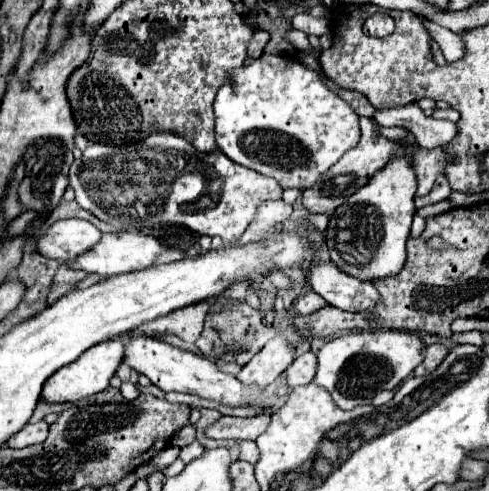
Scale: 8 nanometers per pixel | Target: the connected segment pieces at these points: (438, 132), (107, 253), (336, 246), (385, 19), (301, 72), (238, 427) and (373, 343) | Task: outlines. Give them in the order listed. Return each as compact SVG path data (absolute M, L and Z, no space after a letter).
M415 103L393 109L377 109L373 119L383 127L407 127L413 133L415 141L425 149L447 145L457 135L457 123L425 117L423 109Z
M123 231L123 233L105 233L103 239L99 241L99 245L95 249L91 249L85 255L81 255L79 259L75 259L69 265L75 267L75 269L83 269L87 273L99 273L101 277L111 277L111 275L119 275L119 273L133 271L133 269L149 267L163 249L165 247L153 235L127 233L127 231Z
M397 157L335 209L327 227L327 247L331 261L343 273L359 281L375 281L401 271L405 265L405 241L415 215L415 187L415 173L411 171L409 159Z
M375 13L363 23L363 33L375 35L375 37L385 37L385 35L393 33L393 29L395 29L395 23L385 13Z
M261 55L233 71L233 81L225 83L215 97L215 139L235 163L277 179L283 189L313 187L355 143L359 143L359 115L337 93L327 89L315 71L305 69L299 59L283 55Z
M269 415L257 417L221 417L205 429L207 437L213 439L249 439L255 441L269 427Z
M361 331L357 335L339 335L323 343L317 353L317 373L313 383L329 391L335 405L353 409L367 405L383 389L397 389L421 363L423 343L407 331Z

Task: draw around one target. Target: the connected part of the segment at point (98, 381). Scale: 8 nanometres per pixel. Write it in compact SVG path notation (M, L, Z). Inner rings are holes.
M109 339L109 341L93 345L79 359L75 359L71 365L65 365L63 369L53 373L45 381L41 399L51 401L51 403L65 403L65 401L75 403L83 397L89 397L89 395L95 395L95 393L107 389L111 377L117 373L117 367L123 361L123 351L125 351L125 343L121 339Z

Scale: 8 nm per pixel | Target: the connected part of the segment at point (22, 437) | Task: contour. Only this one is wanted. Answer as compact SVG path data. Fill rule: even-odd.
M39 421L35 425L27 423L19 433L15 433L7 441L7 445L21 449L21 447L29 447L29 445L35 445L35 443L43 443L47 439L47 431L49 431L49 425L45 421Z

